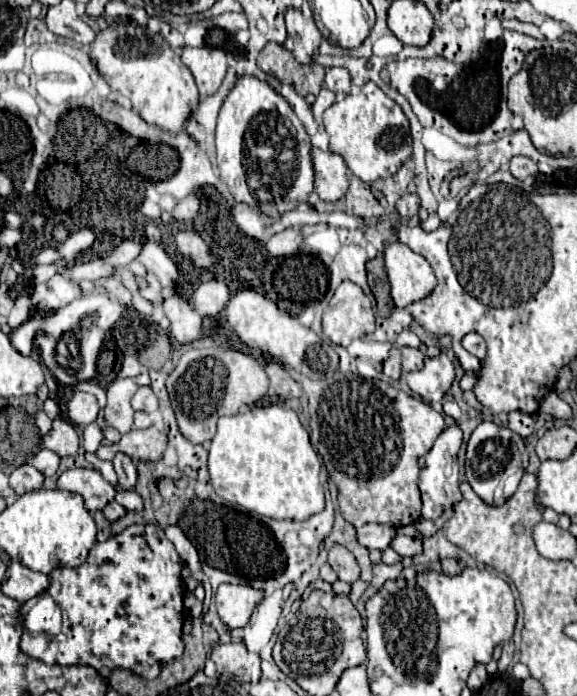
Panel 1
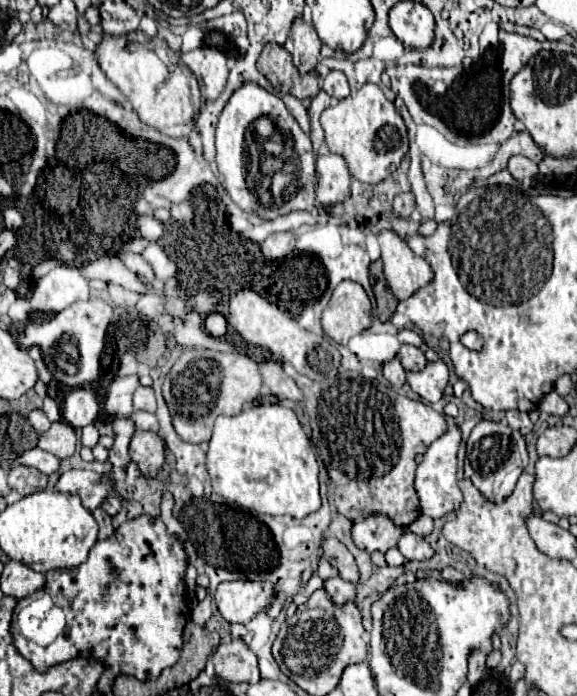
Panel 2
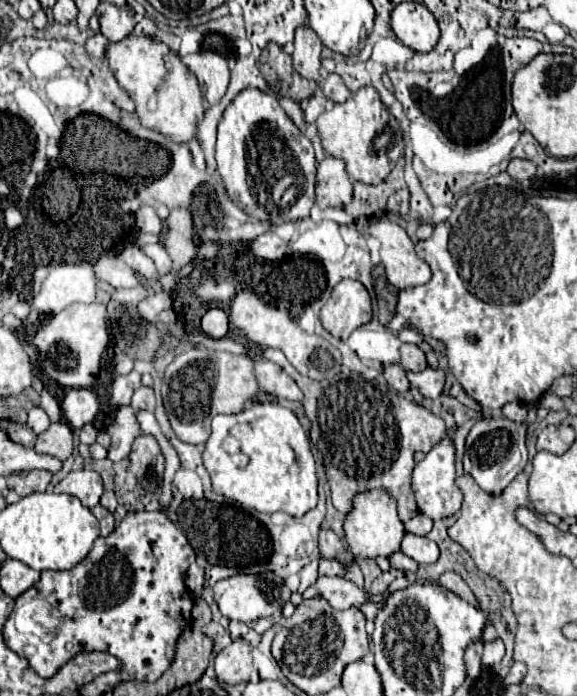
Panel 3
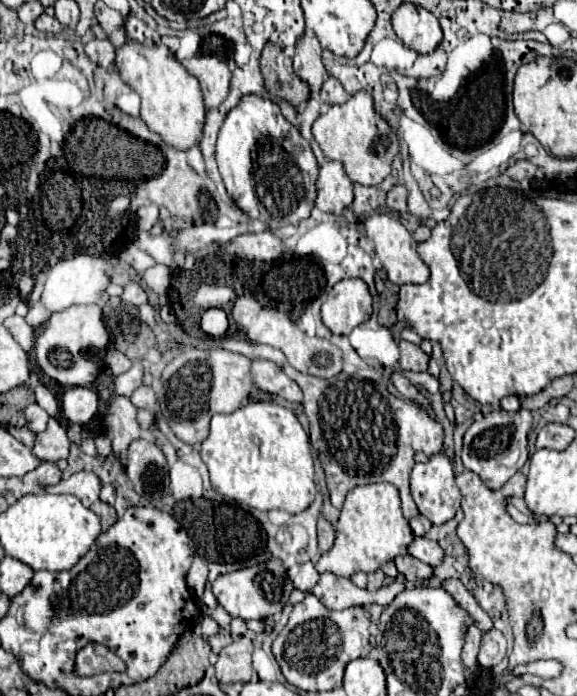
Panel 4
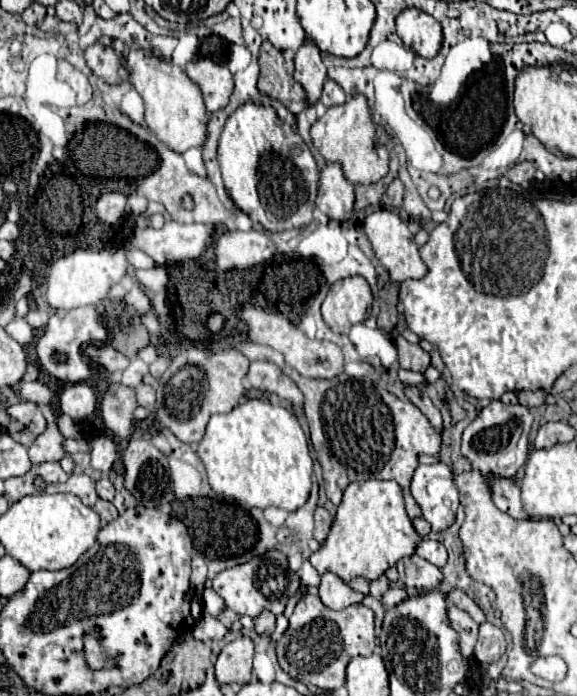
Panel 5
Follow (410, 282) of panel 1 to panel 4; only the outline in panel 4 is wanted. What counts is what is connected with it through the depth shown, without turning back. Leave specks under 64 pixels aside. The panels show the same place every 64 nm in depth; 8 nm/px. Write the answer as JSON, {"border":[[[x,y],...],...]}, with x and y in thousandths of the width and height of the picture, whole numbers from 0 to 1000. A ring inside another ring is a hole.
{"border":[[[648,307],[648,310],[638,310],[634,313],[634,336],[638,342],[648,348],[648,356],[652,356],[652,368],[659,371],[662,382],[669,385],[672,391],[672,402],[679,408],[735,408],[742,402],[742,382],[728,374],[724,362],[721,362],[721,345],[711,339],[711,333],[693,322],[693,316],[672,310],[672,307]]]}

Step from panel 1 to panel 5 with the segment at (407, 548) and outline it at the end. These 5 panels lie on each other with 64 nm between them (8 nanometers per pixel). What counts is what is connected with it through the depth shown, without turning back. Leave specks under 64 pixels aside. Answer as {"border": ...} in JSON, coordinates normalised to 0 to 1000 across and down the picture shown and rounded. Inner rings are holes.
{"border":[[[731,773],[728,784],[721,787],[721,796],[738,802],[742,807],[749,807],[759,816],[766,816],[773,810],[773,805],[776,805],[776,793],[773,793],[769,782],[756,779],[756,776],[745,776],[745,773]]]}

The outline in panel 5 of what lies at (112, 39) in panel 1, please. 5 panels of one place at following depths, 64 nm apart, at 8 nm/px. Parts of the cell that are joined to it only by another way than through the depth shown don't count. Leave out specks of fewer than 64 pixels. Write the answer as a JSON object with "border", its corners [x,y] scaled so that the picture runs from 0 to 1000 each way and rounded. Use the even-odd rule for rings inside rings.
{"border":[[[246,72],[222,75],[222,98],[225,98],[225,121],[239,129],[253,152],[253,181],[270,193],[277,204],[284,204],[302,218],[322,218],[340,210],[350,213],[357,201],[357,178],[360,161],[347,135],[347,126],[326,112],[326,106],[288,89],[284,83],[270,83],[270,78],[250,80]]]}

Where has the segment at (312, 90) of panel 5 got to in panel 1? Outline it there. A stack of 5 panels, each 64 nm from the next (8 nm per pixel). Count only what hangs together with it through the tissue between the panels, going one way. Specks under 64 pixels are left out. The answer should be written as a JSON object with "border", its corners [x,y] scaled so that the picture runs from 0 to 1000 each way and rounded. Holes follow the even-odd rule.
{"border":[[[499,14],[496,20],[499,52],[510,57],[510,83],[516,92],[544,89],[544,78],[558,60],[558,49],[541,26],[527,26],[520,14]]]}

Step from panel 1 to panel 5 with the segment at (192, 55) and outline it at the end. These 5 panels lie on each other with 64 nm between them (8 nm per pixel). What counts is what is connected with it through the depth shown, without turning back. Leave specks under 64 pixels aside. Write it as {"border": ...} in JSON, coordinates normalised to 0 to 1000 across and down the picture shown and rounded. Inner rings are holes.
{"border":[[[343,83],[326,92],[322,106],[350,129],[360,161],[374,161],[395,149],[395,141],[406,132],[406,115],[392,95],[374,92],[364,83]]]}

